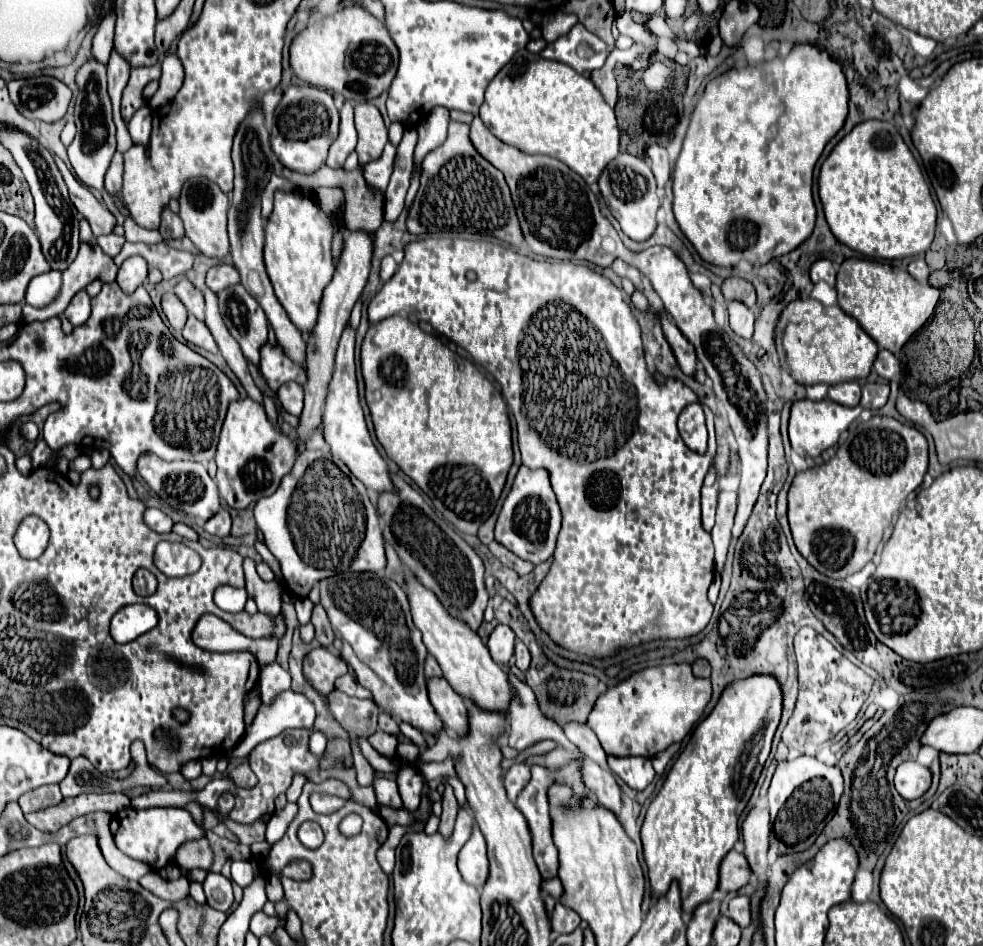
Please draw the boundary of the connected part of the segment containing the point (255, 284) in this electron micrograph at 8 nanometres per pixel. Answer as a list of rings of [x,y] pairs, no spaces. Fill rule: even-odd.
[[[257,104],[251,110],[251,116],[243,120],[239,132],[233,138],[233,166],[235,166],[235,188],[231,192],[231,206],[229,206],[229,242],[231,242],[231,256],[233,264],[241,274],[241,282],[247,288],[247,292],[261,304],[261,308],[267,314],[269,324],[275,330],[277,342],[285,348],[285,352],[291,356],[291,360],[305,366],[305,340],[295,328],[295,324],[289,320],[287,312],[279,304],[277,296],[273,294],[273,286],[269,282],[269,276],[265,272],[263,264],[263,242],[265,242],[265,222],[261,218],[261,192],[267,186],[267,180],[273,174],[273,150],[269,144],[269,132],[265,128],[265,114],[261,104]]]

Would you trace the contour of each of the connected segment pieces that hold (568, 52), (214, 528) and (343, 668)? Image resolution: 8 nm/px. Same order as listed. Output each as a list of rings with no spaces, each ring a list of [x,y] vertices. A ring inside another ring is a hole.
[[[575,24],[573,30],[559,40],[547,44],[541,52],[543,58],[563,62],[577,72],[591,72],[605,64],[611,48],[583,24]]]
[[[219,510],[213,518],[209,518],[205,522],[203,528],[205,528],[205,532],[209,532],[213,536],[219,536],[219,538],[229,536],[229,530],[231,530],[231,516],[229,516],[229,512],[227,510]]]
[[[325,648],[311,650],[307,654],[307,658],[303,660],[303,672],[305,672],[309,684],[321,694],[329,694],[333,690],[335,680],[339,676],[347,674],[347,670],[349,668],[347,668],[345,660]]]

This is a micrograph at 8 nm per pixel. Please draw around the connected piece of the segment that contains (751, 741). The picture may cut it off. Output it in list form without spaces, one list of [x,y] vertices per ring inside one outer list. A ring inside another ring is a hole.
[[[753,674],[749,678],[743,678],[743,680],[737,680],[737,682],[731,682],[717,706],[713,708],[713,712],[695,728],[695,732],[691,734],[685,750],[679,754],[679,758],[675,760],[675,764],[671,766],[659,794],[653,798],[653,802],[649,804],[647,808],[647,816],[645,816],[645,822],[643,822],[643,828],[641,828],[641,840],[643,840],[643,856],[645,856],[645,862],[647,862],[647,868],[649,868],[649,880],[651,880],[651,890],[655,896],[661,896],[669,890],[669,884],[673,880],[679,880],[679,886],[681,886],[681,898],[683,898],[683,910],[687,914],[693,914],[693,910],[703,904],[705,900],[709,900],[709,896],[717,890],[717,884],[719,884],[719,864],[723,860],[723,856],[733,848],[733,844],[739,840],[739,816],[745,808],[745,800],[751,798],[753,794],[753,788],[755,788],[755,782],[763,770],[763,764],[771,752],[771,742],[773,742],[773,736],[775,736],[775,730],[779,726],[779,720],[781,720],[781,712],[783,712],[783,690],[779,688],[779,680],[775,680],[775,676],[771,674]]]

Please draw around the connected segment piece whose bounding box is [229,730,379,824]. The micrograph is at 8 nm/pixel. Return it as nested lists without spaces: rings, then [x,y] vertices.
[[[287,730],[275,738],[269,738],[261,744],[257,744],[251,754],[249,754],[249,766],[251,770],[257,774],[259,778],[259,784],[255,788],[251,788],[249,792],[239,792],[235,794],[235,808],[229,812],[229,818],[235,820],[235,822],[241,822],[241,824],[251,824],[255,820],[259,820],[265,812],[273,812],[273,800],[285,792],[291,784],[291,778],[301,772],[305,776],[309,776],[313,782],[321,782],[327,780],[327,778],[337,778],[341,782],[345,782],[349,786],[349,792],[351,792],[351,798],[367,808],[371,808],[373,812],[377,812],[377,800],[375,800],[375,792],[371,786],[367,788],[361,788],[355,780],[355,768],[331,768],[331,770],[321,770],[319,768],[319,756],[313,756],[307,748],[307,742],[309,742],[309,730]]]

